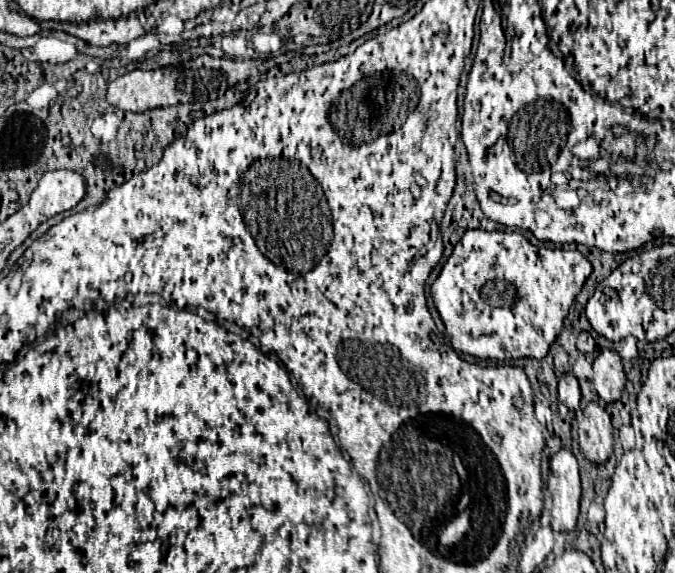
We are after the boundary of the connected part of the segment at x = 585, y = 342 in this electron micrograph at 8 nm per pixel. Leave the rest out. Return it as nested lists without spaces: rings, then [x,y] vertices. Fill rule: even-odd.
[[[581,332],[577,336],[577,350],[583,352],[583,354],[595,352],[595,340],[593,340],[593,336],[589,332]]]

